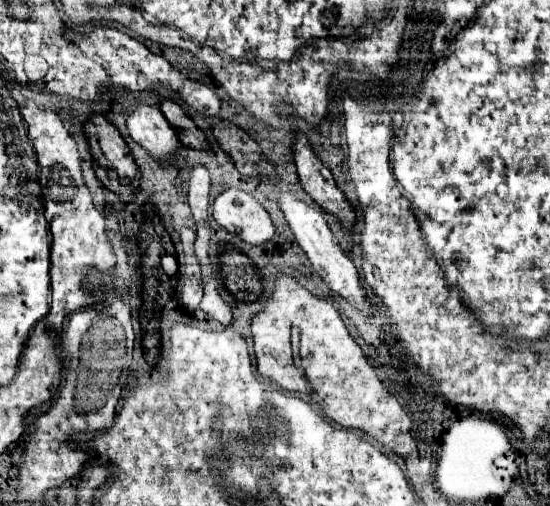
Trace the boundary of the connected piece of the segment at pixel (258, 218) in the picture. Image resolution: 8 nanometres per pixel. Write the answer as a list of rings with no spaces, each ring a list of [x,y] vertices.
[[[229,187],[217,195],[213,217],[227,231],[237,233],[239,239],[251,245],[261,245],[275,233],[271,217],[263,205],[253,195],[237,187]]]

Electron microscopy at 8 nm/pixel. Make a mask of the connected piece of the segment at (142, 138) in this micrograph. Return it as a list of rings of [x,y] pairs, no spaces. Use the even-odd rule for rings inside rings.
[[[139,105],[127,113],[127,131],[133,141],[143,145],[157,159],[169,159],[179,147],[175,129],[167,123],[157,105]]]

